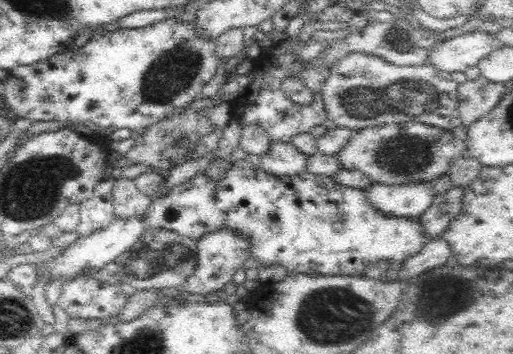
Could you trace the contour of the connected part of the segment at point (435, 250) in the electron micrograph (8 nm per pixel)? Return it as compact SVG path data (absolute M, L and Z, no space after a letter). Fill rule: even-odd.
M440 237L430 239L417 255L409 257L402 262L401 268L397 271L396 281L399 284L408 283L416 276L427 271L439 269L444 266L451 255L451 248Z

